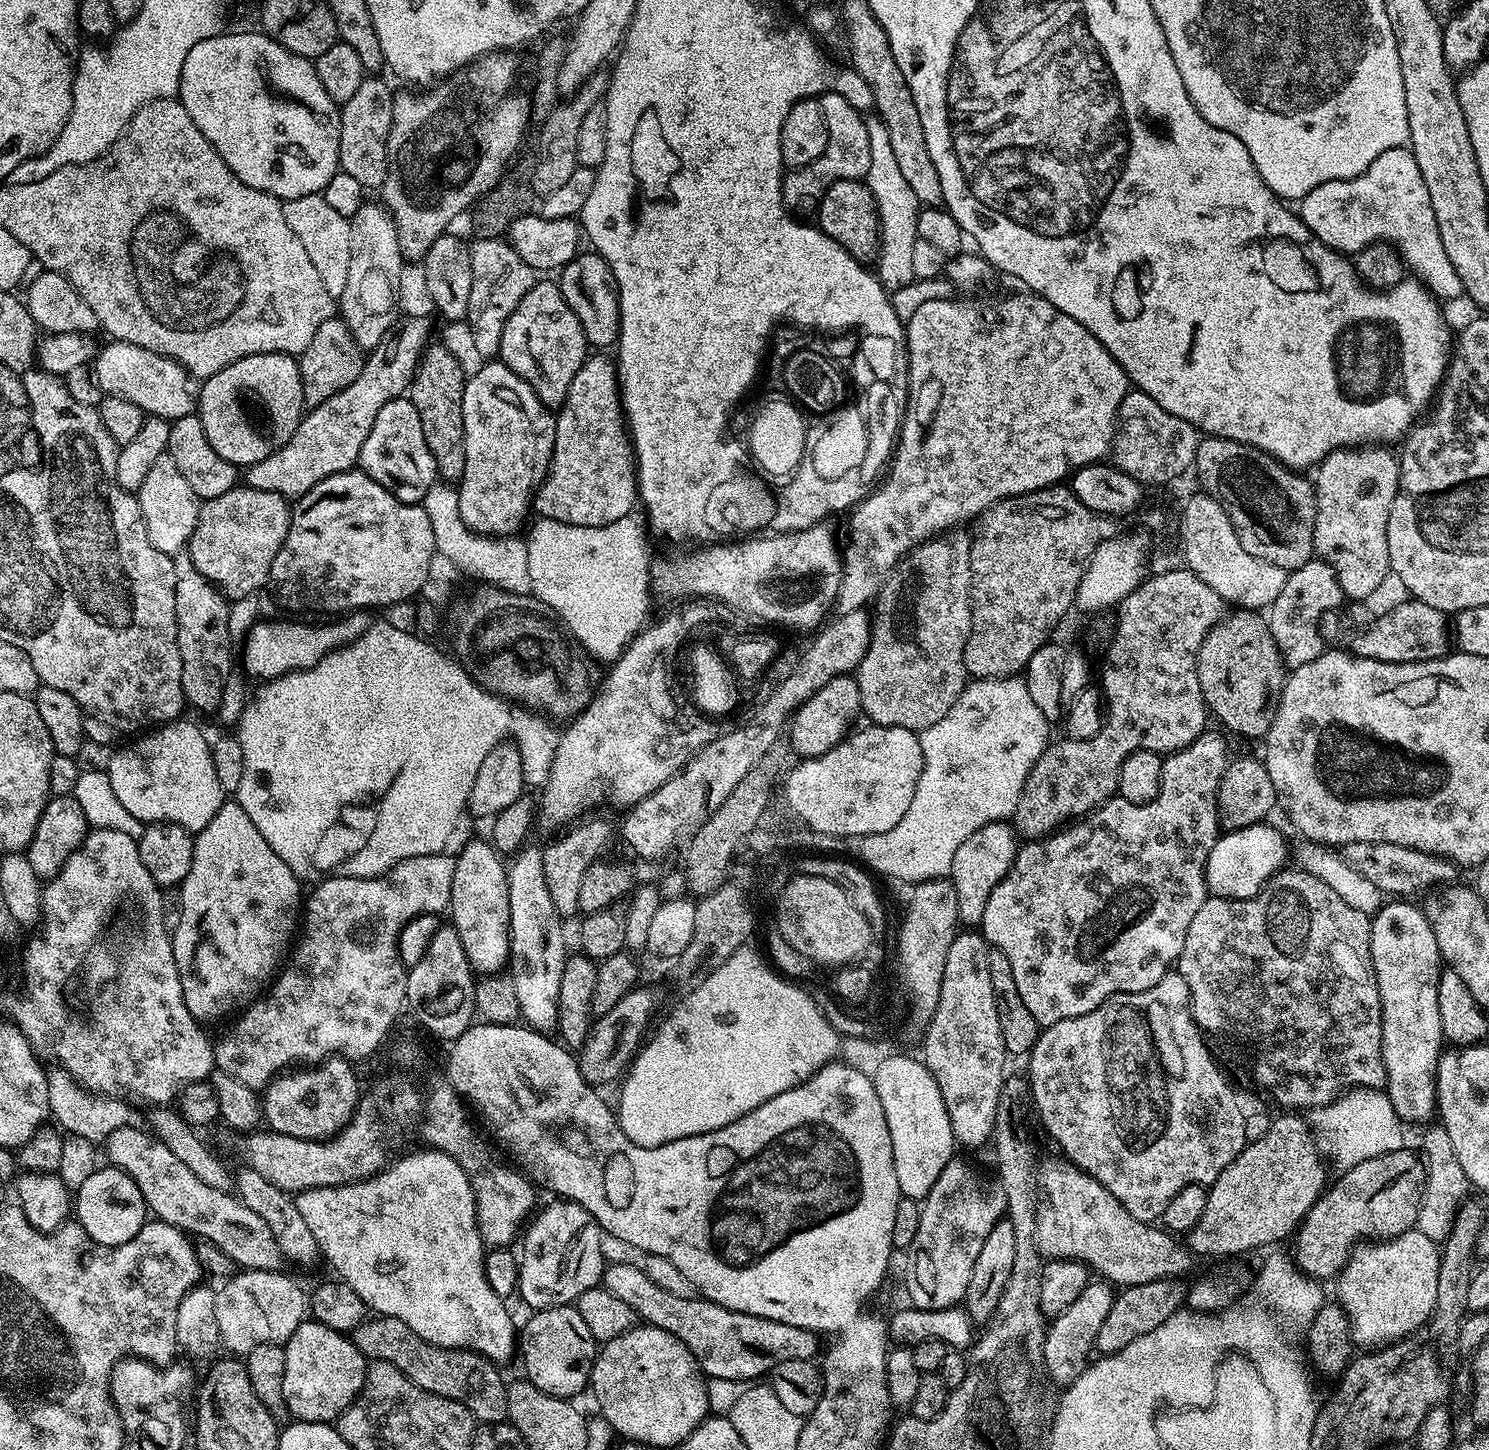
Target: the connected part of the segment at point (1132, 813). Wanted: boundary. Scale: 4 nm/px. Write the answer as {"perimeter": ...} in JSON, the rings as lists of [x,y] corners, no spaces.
{"perimeter":[[[1205,730],[1190,746],[1169,752],[1163,757],[1162,782],[1158,790],[1158,798],[1154,802],[1135,804],[1119,798],[1107,800],[1087,816],[1079,817],[1067,826],[1043,836],[1041,840],[1029,840],[1021,843],[1016,850],[1016,857],[1002,882],[994,888],[994,894],[986,902],[986,911],[982,914],[979,931],[992,948],[1002,950],[1010,961],[1010,971],[1014,974],[1014,983],[1018,985],[1026,1010],[1034,1014],[1040,1025],[1047,1026],[1054,1022],[1062,1022],[1066,1018],[1078,1018],[1082,1014],[1090,1014],[1106,998],[1119,992],[1141,992],[1150,990],[1179,961],[1182,946],[1186,942],[1186,930],[1190,930],[1190,922],[1194,914],[1198,914],[1202,902],[1210,895],[1206,882],[1206,862],[1210,858],[1210,850],[1214,850],[1214,842],[1222,834],[1216,791],[1220,785],[1222,774],[1229,766],[1228,744],[1213,730]]]}

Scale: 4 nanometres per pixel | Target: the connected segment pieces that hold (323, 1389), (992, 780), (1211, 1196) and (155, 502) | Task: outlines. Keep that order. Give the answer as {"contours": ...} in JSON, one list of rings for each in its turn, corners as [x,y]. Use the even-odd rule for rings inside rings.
{"contours":[[[[308,1318],[298,1326],[298,1330],[294,1330],[294,1334],[290,1334],[283,1349],[286,1370],[282,1374],[282,1398],[286,1398],[289,1417],[306,1424],[326,1424],[339,1420],[343,1412],[347,1412],[356,1401],[368,1373],[369,1361],[360,1353],[356,1343],[345,1333],[330,1330],[330,1326],[322,1326],[316,1320]]],[[[1007,676],[1004,680],[972,680],[965,684],[954,706],[950,706],[950,710],[946,710],[934,726],[923,728],[918,733],[924,769],[918,778],[914,798],[910,801],[910,810],[902,814],[898,826],[890,826],[890,830],[882,834],[847,837],[849,850],[857,852],[859,863],[877,877],[889,876],[907,886],[947,877],[952,871],[958,846],[962,846],[974,830],[1015,817],[1022,786],[1026,786],[1030,770],[1050,743],[1048,728],[1049,720],[1042,710],[1038,710],[1038,706],[1034,706],[1034,698],[1030,698],[1030,690],[1020,676]]],[[[1280,1115],[1284,1116],[1276,1116],[1257,1141],[1245,1143],[1238,1158],[1208,1188],[1206,1210],[1186,1233],[1186,1243],[1197,1257],[1236,1258],[1239,1252],[1289,1239],[1325,1191],[1326,1160],[1313,1129],[1303,1115]]],[[[165,455],[158,458],[154,466],[150,466],[149,472],[146,473],[146,482],[142,482],[140,487],[138,499],[150,542],[154,542],[160,552],[183,553],[187,549],[188,540],[194,534],[194,526],[198,526],[202,501],[186,483],[186,478],[182,478],[174,458]]]]}

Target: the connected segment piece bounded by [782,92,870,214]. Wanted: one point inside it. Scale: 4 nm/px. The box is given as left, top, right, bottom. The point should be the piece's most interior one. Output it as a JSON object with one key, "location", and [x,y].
{"location":[847,156]}

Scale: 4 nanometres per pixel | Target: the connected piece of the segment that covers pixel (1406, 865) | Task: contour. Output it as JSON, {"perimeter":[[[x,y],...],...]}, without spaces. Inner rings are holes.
{"perimeter":[[[1352,842],[1339,849],[1338,855],[1351,870],[1371,881],[1385,897],[1416,898],[1419,892],[1431,893],[1441,886],[1448,886],[1458,872],[1457,865],[1442,856],[1435,856],[1410,846],[1394,846],[1394,842]]]}

